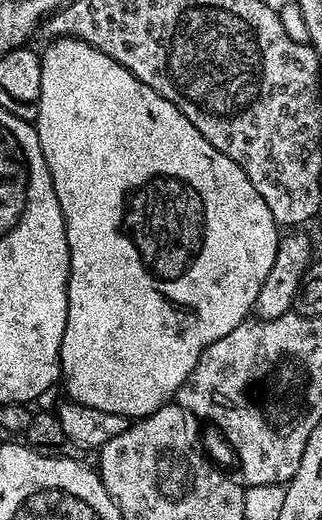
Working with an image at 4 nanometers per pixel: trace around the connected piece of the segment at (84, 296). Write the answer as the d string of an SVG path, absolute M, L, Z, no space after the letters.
M57 38L47 44L49 46L42 50L40 54L42 96L40 97L40 107L34 125L38 132L38 144L42 144L42 156L46 156L46 168L50 168L50 180L54 184L58 204L62 208L62 216L66 224L66 240L70 248L68 315L66 316L66 332L62 336L62 344L60 345L60 378L62 379L62 386L64 382L65 392L68 393L65 395L71 401L86 404L90 408L98 408L101 412L114 412L118 416L129 420L139 420L150 416L155 410L161 410L179 390L180 385L190 376L194 364L198 364L204 349L210 344L214 344L214 340L222 340L222 336L226 336L226 332L234 332L234 328L241 326L253 313L258 288L262 288L262 280L266 280L266 275L270 273L282 234L277 227L274 216L270 216L270 208L266 208L266 200L262 200L262 196L258 196L258 192L254 189L254 184L250 184L250 180L246 180L246 172L242 172L242 168L238 168L238 164L234 164L234 160L230 160L230 156L218 152L218 148L214 148L214 144L210 144L210 140L206 140L206 136L202 136L202 132L198 132L198 128L194 128L194 124L190 124L190 120L186 120L186 116L182 116L182 112L178 112L178 108L174 108L174 104L170 104L170 100L158 96L158 92L154 92L154 88L142 84L142 80L138 80L129 70L122 68L122 64L114 61L109 54L98 52L98 48L86 44L81 38Z

